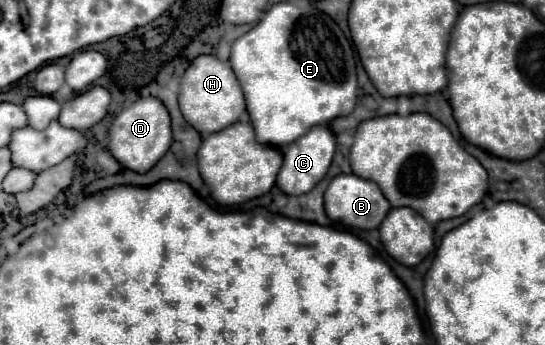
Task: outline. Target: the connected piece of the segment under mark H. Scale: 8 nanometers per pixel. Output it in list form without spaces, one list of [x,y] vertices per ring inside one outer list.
[[[197,56],[183,74],[181,92],[179,92],[179,108],[185,120],[199,134],[213,134],[229,124],[235,124],[245,112],[245,98],[233,70],[227,62],[221,62],[215,56]]]

